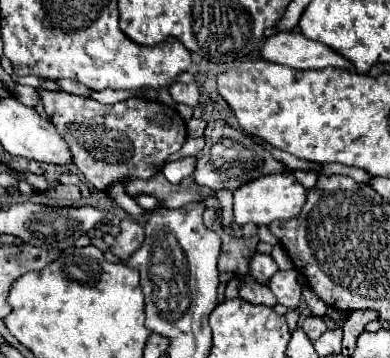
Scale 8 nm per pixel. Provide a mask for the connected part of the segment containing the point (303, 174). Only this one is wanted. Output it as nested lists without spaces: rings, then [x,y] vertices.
[[[294,170],[294,176],[302,182],[302,186],[304,188],[312,188],[314,184],[316,184],[316,180],[318,180],[318,176],[314,174],[314,172],[308,172],[308,170]]]

